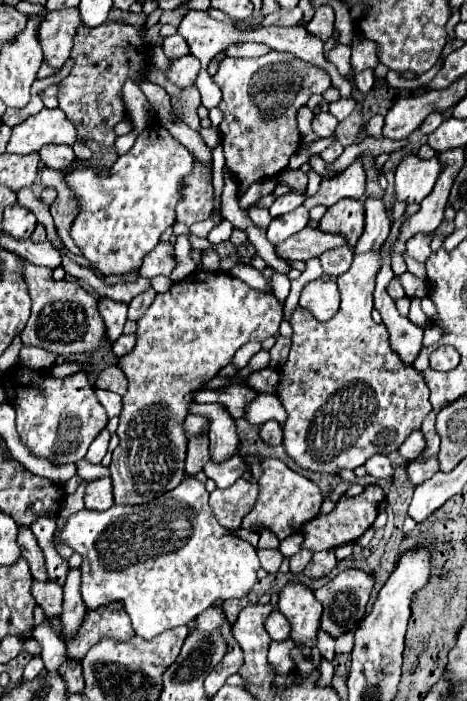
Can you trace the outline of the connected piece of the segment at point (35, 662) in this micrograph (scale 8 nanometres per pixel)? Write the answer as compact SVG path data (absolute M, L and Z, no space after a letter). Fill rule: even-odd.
M34 656L23 671L22 680L32 680L44 669L44 663L40 656Z

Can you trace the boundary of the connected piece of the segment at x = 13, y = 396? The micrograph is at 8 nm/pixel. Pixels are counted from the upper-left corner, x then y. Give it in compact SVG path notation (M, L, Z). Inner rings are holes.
M14 364L2 374L2 388L8 402L16 410L16 428L32 454L48 458L54 464L76 464L86 456L90 442L104 430L108 416L88 382L86 372L76 372L66 378L54 378L46 370L32 370ZM56 432L58 432L58 460L56 460Z

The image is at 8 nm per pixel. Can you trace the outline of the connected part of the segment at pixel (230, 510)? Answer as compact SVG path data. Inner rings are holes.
M240 478L226 490L214 490L210 494L210 508L216 520L228 530L240 530L242 520L254 508L258 500L258 484Z

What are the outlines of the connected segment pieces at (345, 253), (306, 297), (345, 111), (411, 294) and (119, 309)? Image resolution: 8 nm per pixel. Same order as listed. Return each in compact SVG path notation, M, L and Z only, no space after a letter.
M340 246L340 248L332 248L332 250L324 252L324 254L320 256L324 272L330 274L330 276L340 276L340 274L344 274L344 272L350 268L350 264L352 264L352 254L354 254L354 252L352 252L352 248L348 248L348 246Z
M312 280L304 286L300 296L300 306L310 310L316 320L326 322L330 320L340 306L340 292L334 280Z
M338 98L336 102L330 102L330 112L338 118L338 120L344 120L352 110L354 110L356 102L352 98Z
M406 272L406 274L398 276L398 278L400 278L400 284L404 286L408 298L424 298L424 296L428 294L428 286L426 286L426 282L420 280L420 278L416 278L414 274Z
M102 298L98 308L100 308L100 314L102 314L104 322L106 322L108 342L114 344L122 336L122 328L124 328L124 322L126 322L128 306L124 302L114 302L110 298Z

